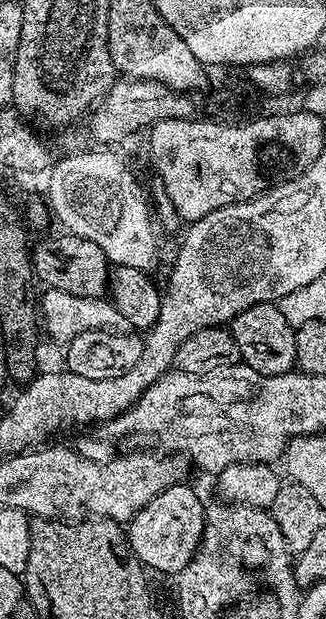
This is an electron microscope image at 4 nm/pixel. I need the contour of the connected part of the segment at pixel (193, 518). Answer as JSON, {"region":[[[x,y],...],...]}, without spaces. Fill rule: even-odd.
{"region":[[[178,481],[163,493],[159,493],[127,524],[131,549],[150,572],[162,571],[176,577],[191,561],[197,546],[201,544],[205,528],[206,504],[184,482]],[[153,570],[153,571],[152,571]]]}

